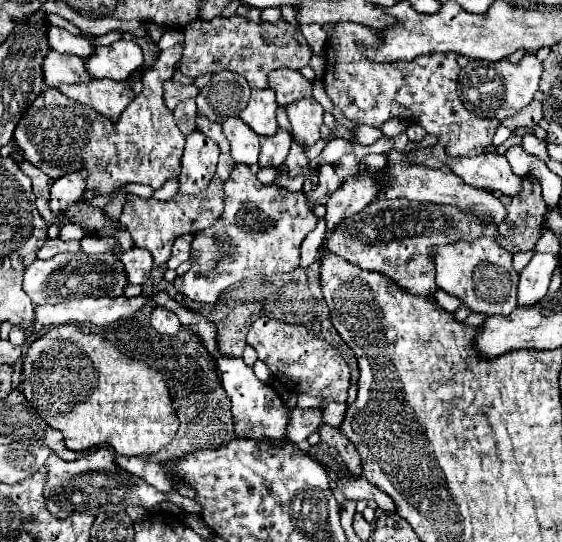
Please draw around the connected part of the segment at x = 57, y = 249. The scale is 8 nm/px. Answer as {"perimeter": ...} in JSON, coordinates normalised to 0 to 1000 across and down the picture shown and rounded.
{"perimeter":[[[82,441],[71,459],[71,478],[89,478],[110,463],[139,463],[139,445],[110,445],[110,441]]]}

